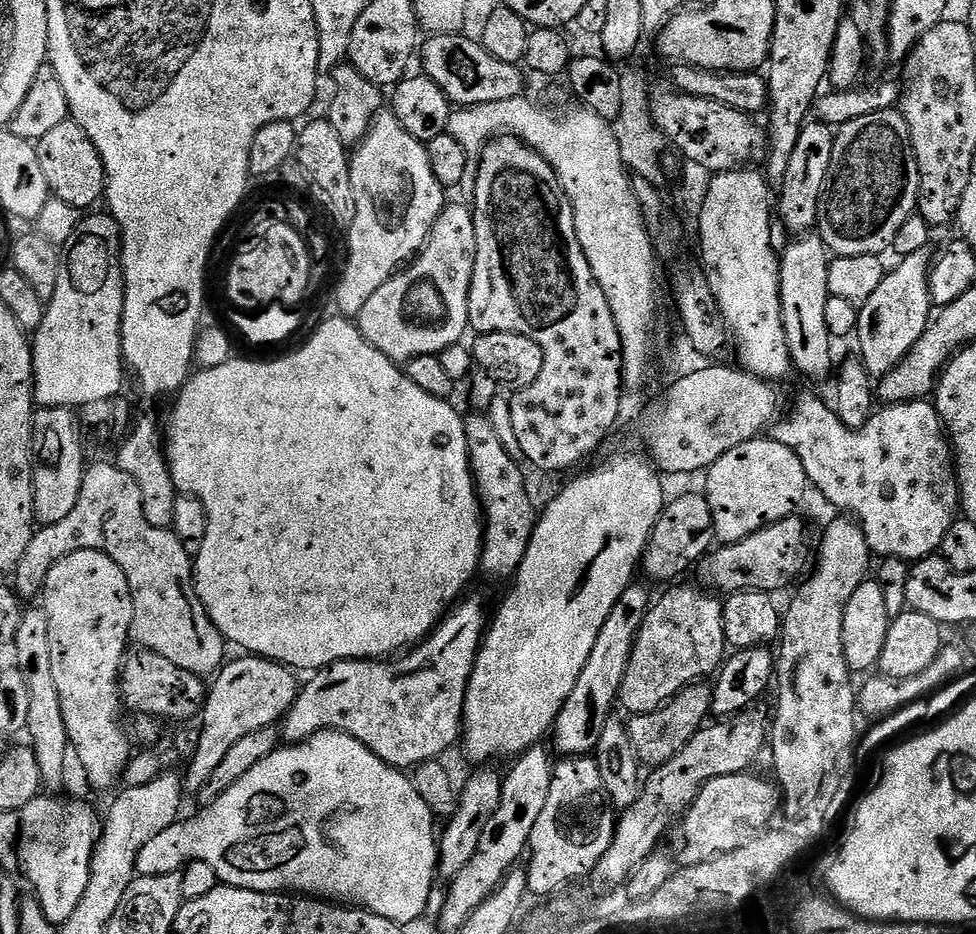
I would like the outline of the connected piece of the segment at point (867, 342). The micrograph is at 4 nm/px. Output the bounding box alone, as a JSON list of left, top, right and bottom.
[854,248,934,378]

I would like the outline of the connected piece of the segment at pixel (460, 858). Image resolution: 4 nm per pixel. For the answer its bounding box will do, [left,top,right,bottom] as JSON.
[438,766,504,882]

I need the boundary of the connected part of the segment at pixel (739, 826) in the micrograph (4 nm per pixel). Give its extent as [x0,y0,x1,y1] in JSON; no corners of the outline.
[679,772,782,867]

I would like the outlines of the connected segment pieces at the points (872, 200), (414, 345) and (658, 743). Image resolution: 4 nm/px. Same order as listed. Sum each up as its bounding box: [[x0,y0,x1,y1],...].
[[818,110,920,256],[354,203,478,365],[626,682,712,766]]

